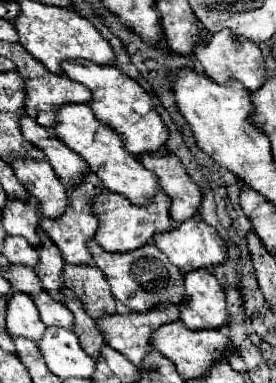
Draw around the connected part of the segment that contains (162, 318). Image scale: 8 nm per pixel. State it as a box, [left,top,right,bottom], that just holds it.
[96,306,176,366]

